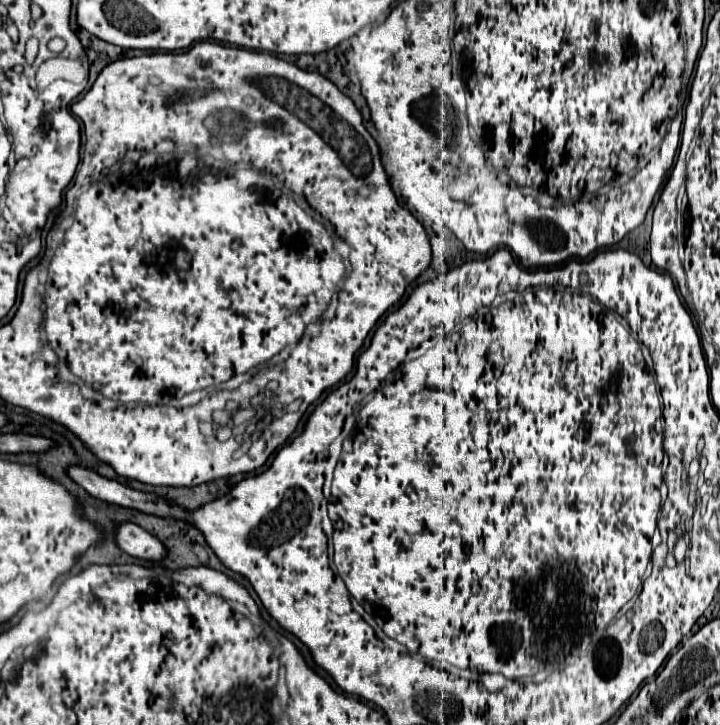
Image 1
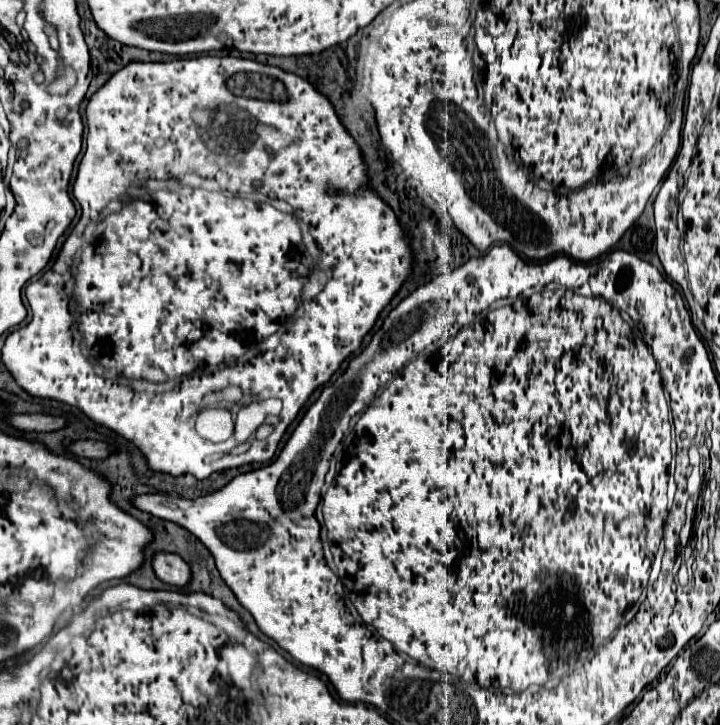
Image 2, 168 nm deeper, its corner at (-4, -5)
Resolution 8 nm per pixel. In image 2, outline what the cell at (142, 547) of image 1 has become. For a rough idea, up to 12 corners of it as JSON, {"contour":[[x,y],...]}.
{"contour":[[158,551],[152,567],[164,583],[184,587],[190,567],[180,555]]}

